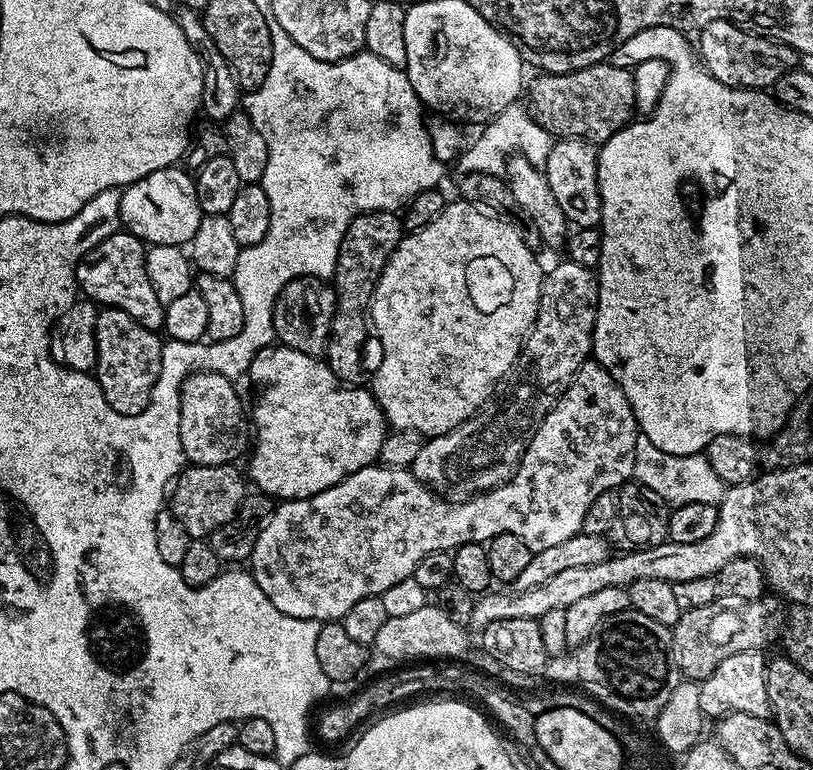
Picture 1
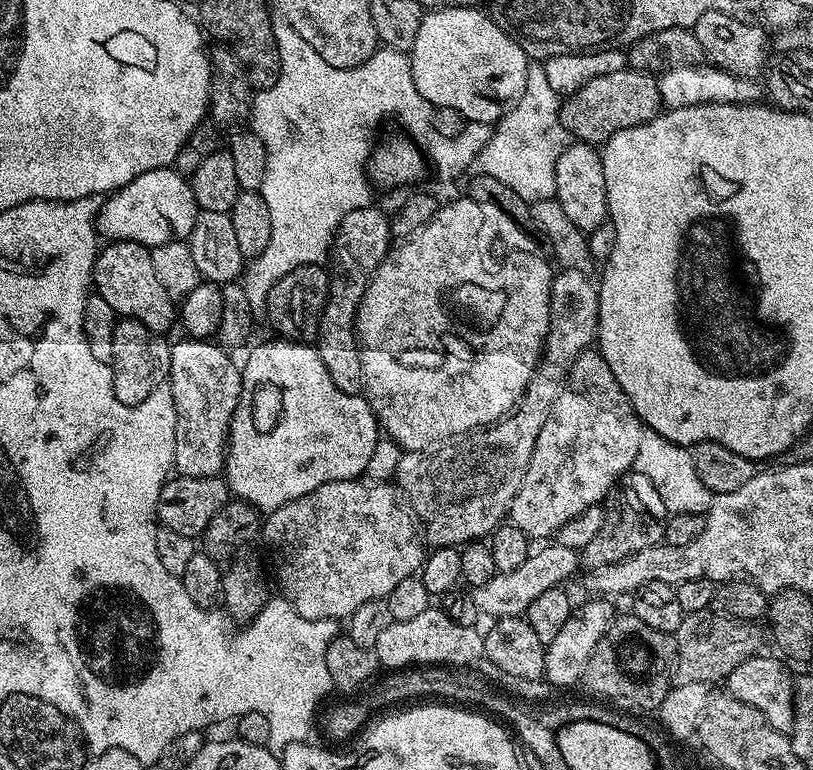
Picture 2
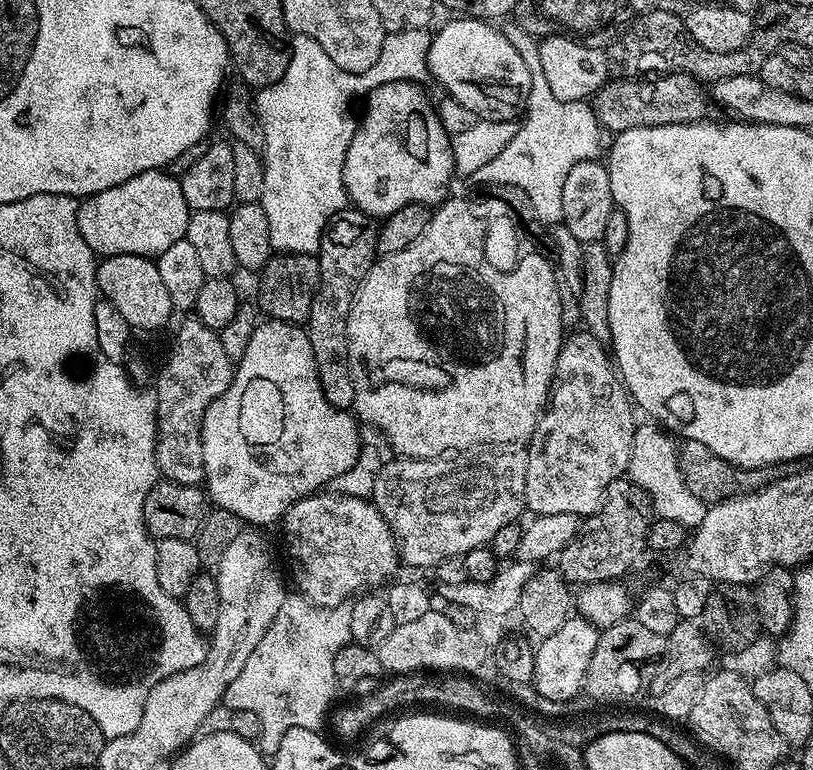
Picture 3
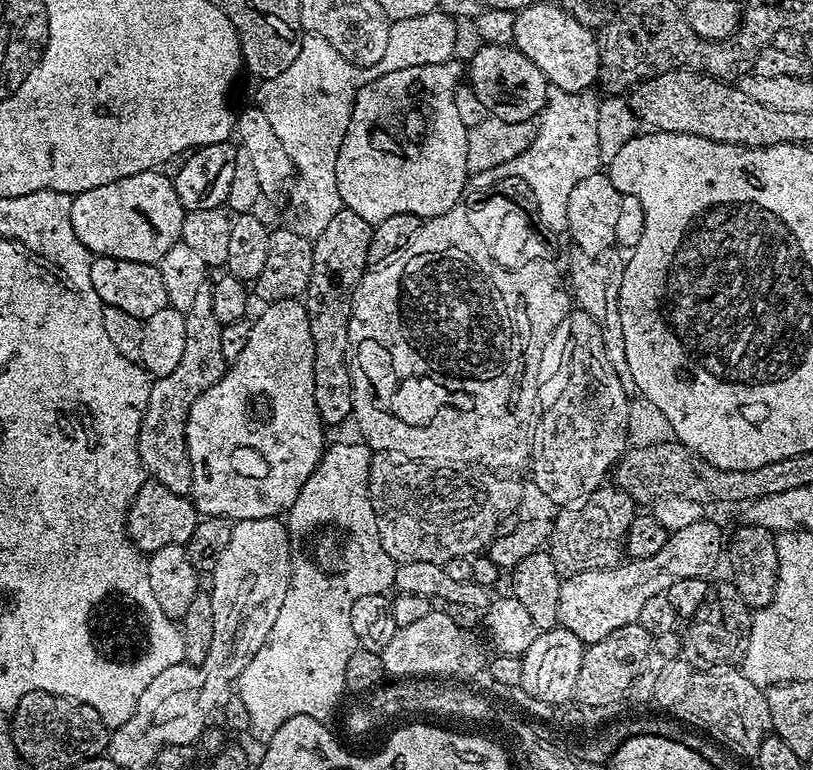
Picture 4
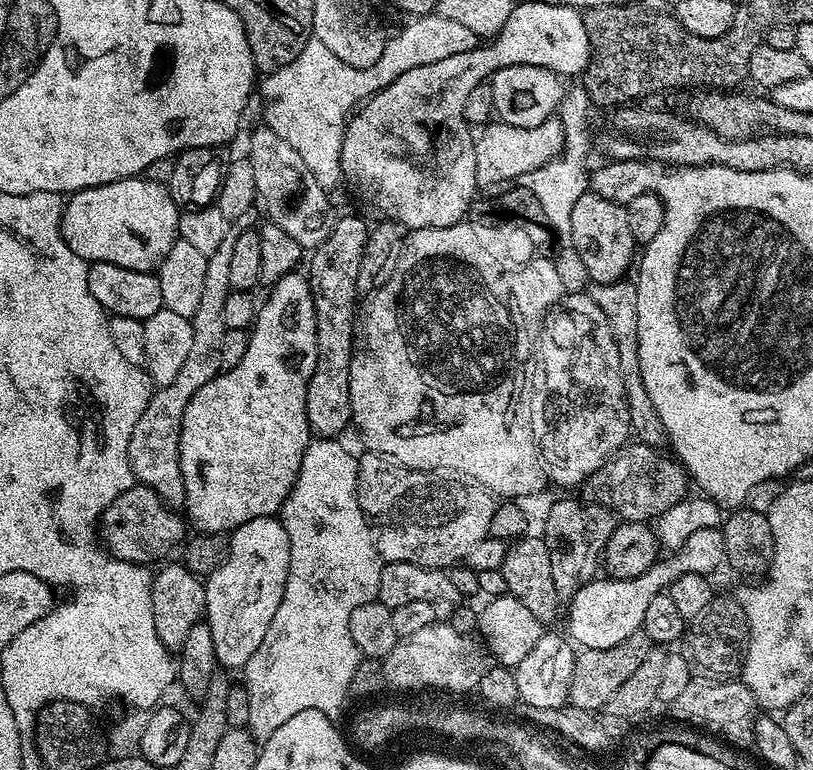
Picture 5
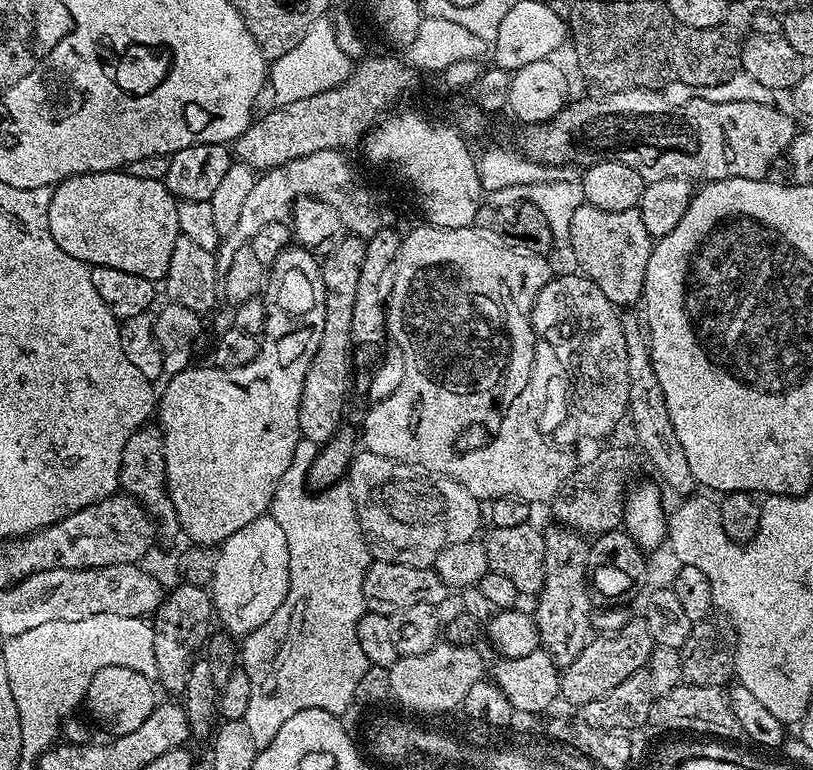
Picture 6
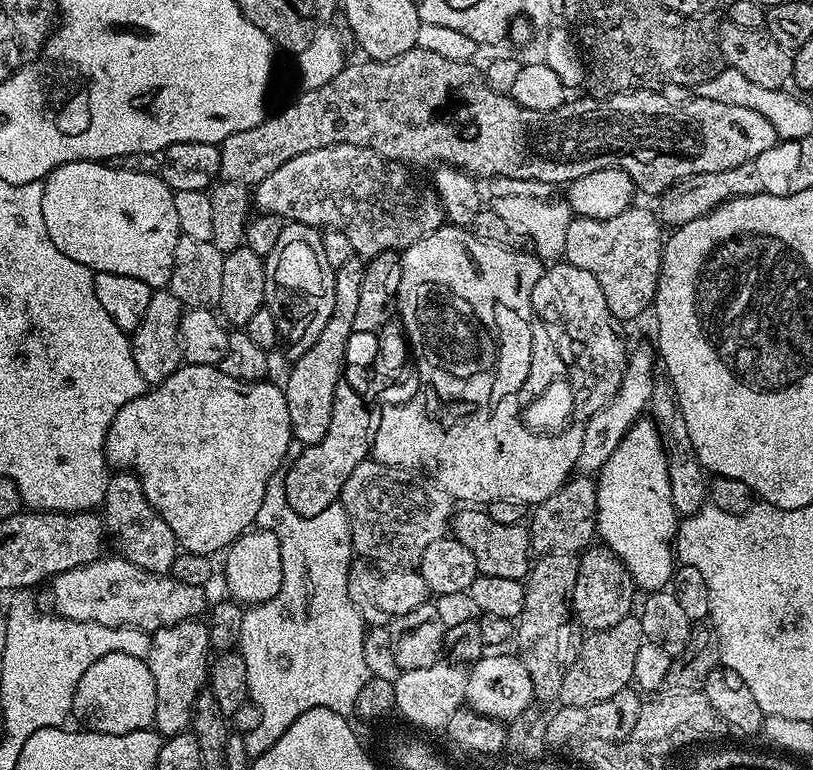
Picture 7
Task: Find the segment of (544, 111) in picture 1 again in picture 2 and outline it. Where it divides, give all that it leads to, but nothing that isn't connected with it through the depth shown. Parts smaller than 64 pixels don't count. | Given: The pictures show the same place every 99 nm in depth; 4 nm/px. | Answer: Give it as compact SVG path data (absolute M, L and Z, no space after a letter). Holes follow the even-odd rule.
M610 70L598 78L590 78L586 86L577 88L563 101L564 125L577 141L603 146L615 132L642 126L661 115L660 85L651 75L627 70Z

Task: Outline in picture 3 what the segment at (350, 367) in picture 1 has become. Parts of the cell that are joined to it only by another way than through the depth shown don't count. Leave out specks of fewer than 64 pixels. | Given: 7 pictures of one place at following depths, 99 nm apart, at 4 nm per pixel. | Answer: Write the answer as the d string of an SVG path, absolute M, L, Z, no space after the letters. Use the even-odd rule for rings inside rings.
M346 206L324 228L320 239L318 259L320 262L320 285L316 288L314 302L306 321L310 346L314 350L314 362L318 370L318 382L326 402L345 410L354 402L354 382L348 365L348 335L346 322L350 318L350 306L354 294L366 278L370 266L378 258L376 239L380 229L377 221L355 206Z

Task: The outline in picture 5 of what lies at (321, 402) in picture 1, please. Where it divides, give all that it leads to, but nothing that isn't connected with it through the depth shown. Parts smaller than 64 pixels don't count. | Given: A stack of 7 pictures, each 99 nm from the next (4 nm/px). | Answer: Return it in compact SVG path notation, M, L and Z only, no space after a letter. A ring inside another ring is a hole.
M295 271L295 272L291 272L291 273L290 273L290 274L286 274L286 275L285 275L285 276L283 276L283 277L282 277L282 278L281 278L281 280L279 280L279 282L278 282L278 283L276 283L276 284L274 284L274 285L271 285L271 288L270 288L270 291L269 291L269 292L272 292L272 293L270 293L270 294L269 294L269 296L268 296L268 297L266 297L266 298L265 298L265 300L262 300L262 307L261 307L261 308L260 308L260 309L259 309L259 311L257 311L257 314L256 314L256 322L255 322L255 324L253 324L253 325L252 325L252 327L251 327L251 329L250 329L250 335L249 335L249 337L248 337L248 349L247 349L247 350L246 350L246 354L242 354L242 362L238 362L238 366L234 366L234 367L233 367L233 368L229 368L229 369L227 369L227 370L224 370L224 371L221 371L221 373L220 373L220 375L218 375L218 376L216 376L216 377L214 377L214 379L213 379L213 380L211 380L211 381L210 381L210 382L206 382L206 384L205 384L205 385L204 385L204 386L202 386L202 387L201 387L201 388L200 388L200 389L198 389L198 391L196 391L196 393L195 393L195 394L194 394L194 395L193 395L193 396L192 396L192 397L191 397L191 398L190 398L190 402L189 402L189 403L188 403L188 405L187 405L187 406L186 406L186 410L185 410L185 411L184 411L184 417L183 417L183 418L182 418L182 422L181 422L181 423L180 423L180 465L181 465L181 466L182 466L182 478L183 478L183 479L184 479L184 508L185 508L185 509L186 509L186 513L187 513L187 512L188 512L188 516L189 516L189 517L188 517L188 516L187 516L187 519L188 519L188 520L189 520L189 521L190 521L190 524L191 524L191 520L190 520L190 519L192 519L192 524L193 524L193 526L194 526L194 527L196 527L196 528L193 528L193 529L196 529L196 530L199 530L199 531L200 531L200 532L201 532L201 533L204 533L204 534L231 534L231 533L232 533L232 532L233 532L233 531L235 531L235 529L236 529L236 528L238 528L238 527L240 527L240 526L242 526L242 524L243 524L243 523L246 523L246 522L250 522L250 520L251 520L251 519L256 519L256 518L262 518L262 517L263 517L263 516L271 516L271 517L275 517L275 516L276 516L276 515L277 515L277 513L279 513L279 512L280 512L280 511L281 511L281 509L283 509L283 507L284 507L284 500L285 500L285 498L287 498L287 496L288 496L288 495L289 495L289 494L290 494L290 490L291 490L291 489L292 489L292 486L293 486L293 484L294 484L294 482L295 482L295 481L296 481L296 479L297 479L297 478L298 478L298 470L299 470L299 469L300 469L300 467L301 467L301 466L302 466L302 454L306 454L306 450L307 450L307 449L308 449L308 445L309 445L309 443L310 443L310 429L309 429L309 427L308 427L308 419L307 419L307 418L306 418L306 390L307 390L307 389L308 389L308 383L309 383L309 382L310 382L310 378L311 378L311 377L312 377L312 375L313 375L313 374L314 374L314 366L315 366L315 365L316 365L316 315L315 315L315 314L314 314L314 298L313 298L313 297L312 297L312 291L311 291L311 290L310 290L310 286L309 286L309 285L308 285L308 278L307 278L307 275L304 275L304 274L301 274L301 273L300 273L300 272L299 272L299 271Z

